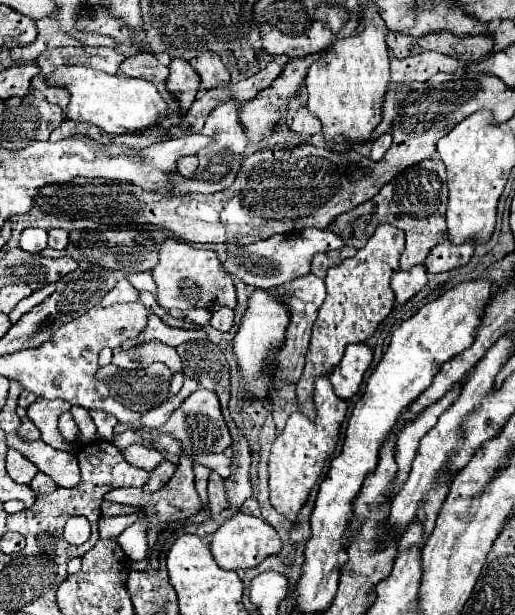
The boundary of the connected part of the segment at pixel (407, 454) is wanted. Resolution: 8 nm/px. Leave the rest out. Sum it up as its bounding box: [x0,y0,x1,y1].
[392,383,462,495]

